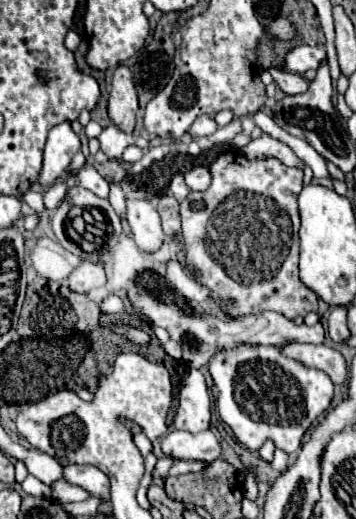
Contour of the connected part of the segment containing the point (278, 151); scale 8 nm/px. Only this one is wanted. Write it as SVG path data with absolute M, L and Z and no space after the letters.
M264 135L264 137L260 137L260 139L252 139L250 143L248 143L248 147L242 147L240 149L240 153L246 157L246 159L270 159L270 157L274 157L274 159L280 159L284 165L288 165L288 167L300 167L300 169L304 169L306 165L304 165L304 161L300 161L298 157L296 157L296 153L286 145L286 143L282 143L282 141L276 141L276 139L272 139L272 137L268 137L268 135Z

